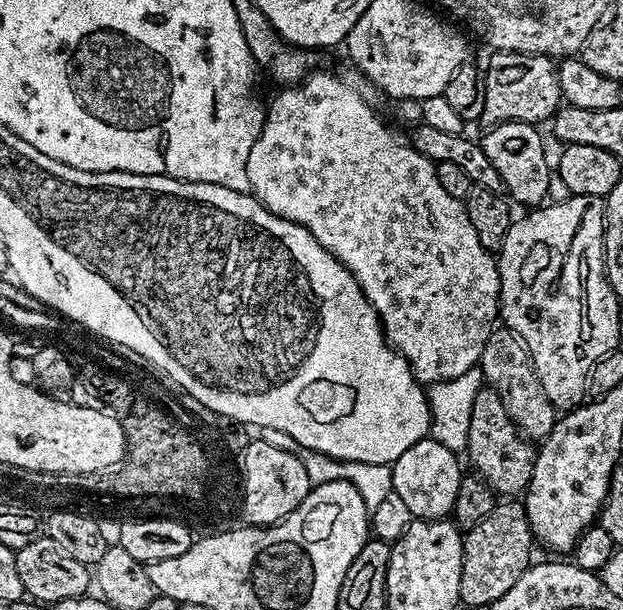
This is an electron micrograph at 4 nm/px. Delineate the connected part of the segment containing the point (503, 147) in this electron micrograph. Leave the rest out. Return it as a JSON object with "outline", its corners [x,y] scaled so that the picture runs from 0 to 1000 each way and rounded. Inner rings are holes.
{"outline":[[[807,198],[804,205],[791,205],[774,225],[774,236],[780,248],[780,261],[793,267],[793,280],[809,302],[809,316],[823,331],[830,330],[841,339],[860,339],[878,325],[883,293],[888,279],[880,279],[880,257],[873,252],[873,231],[867,226],[868,213],[857,205],[846,205],[836,198]]]}

